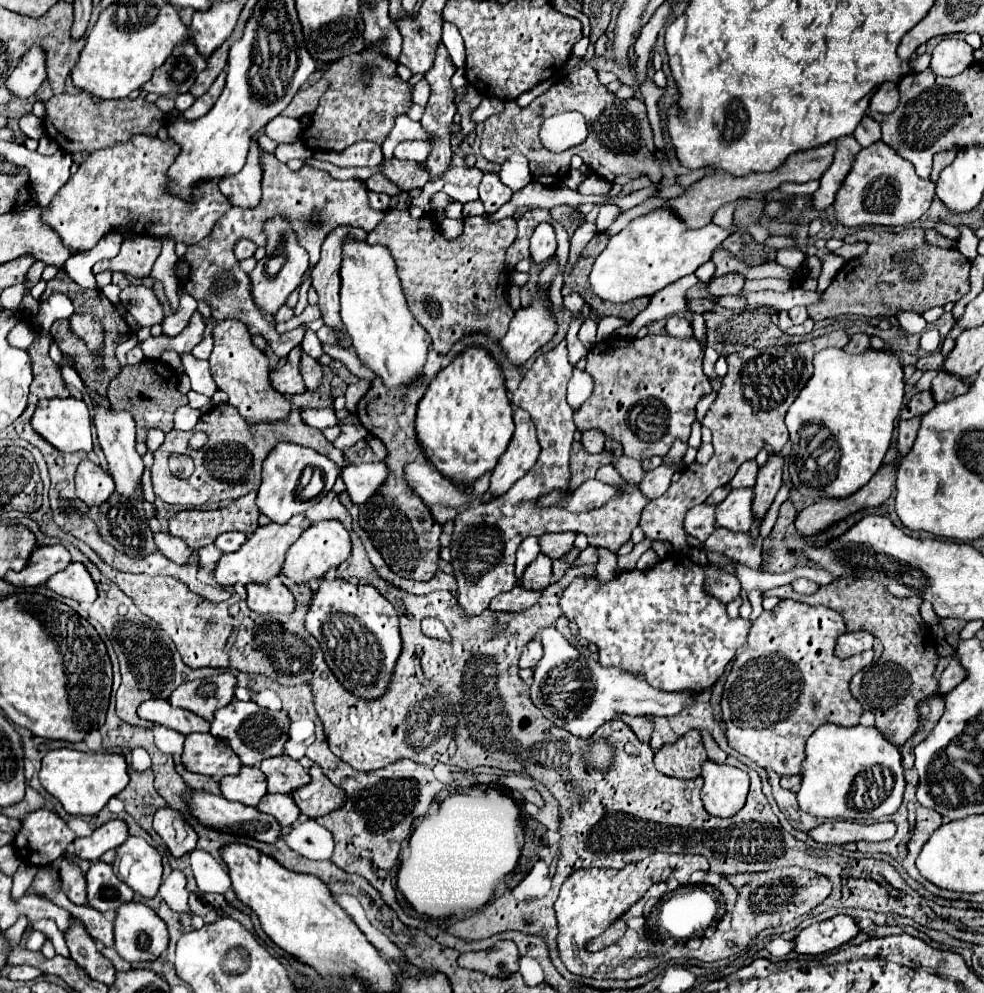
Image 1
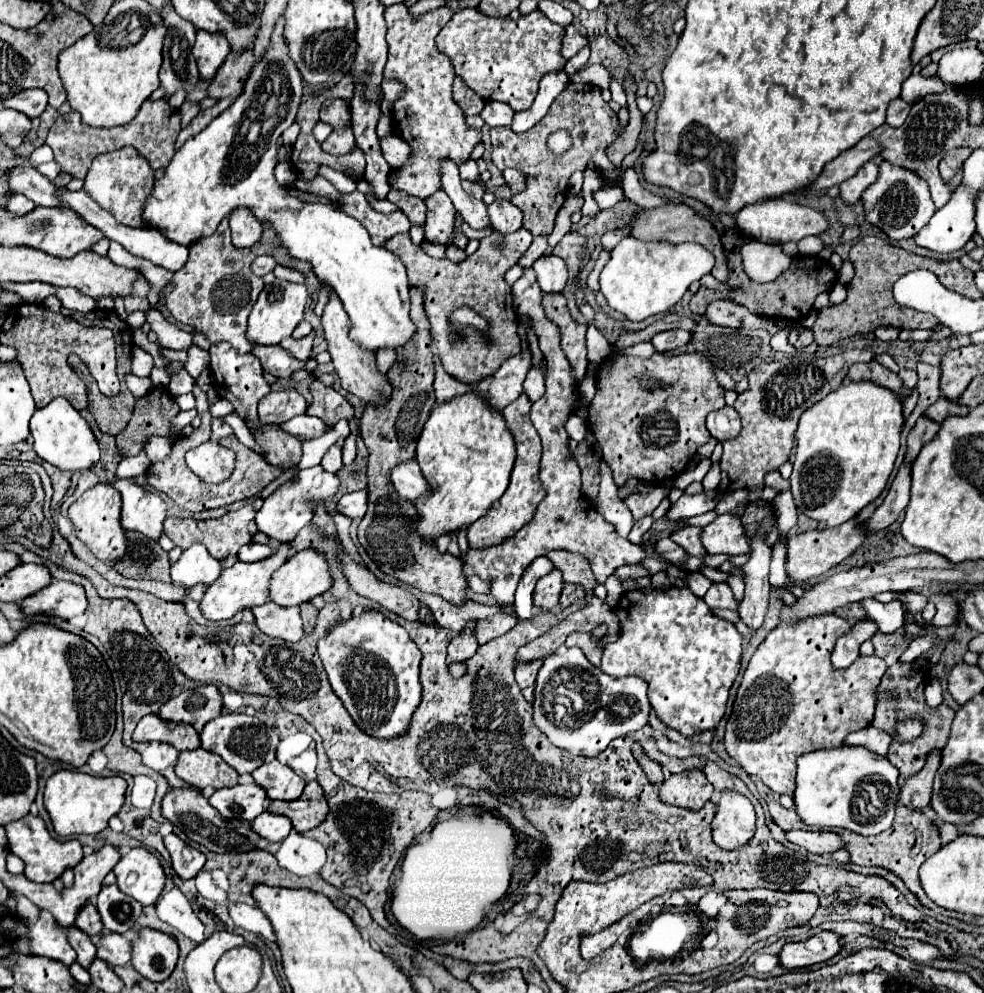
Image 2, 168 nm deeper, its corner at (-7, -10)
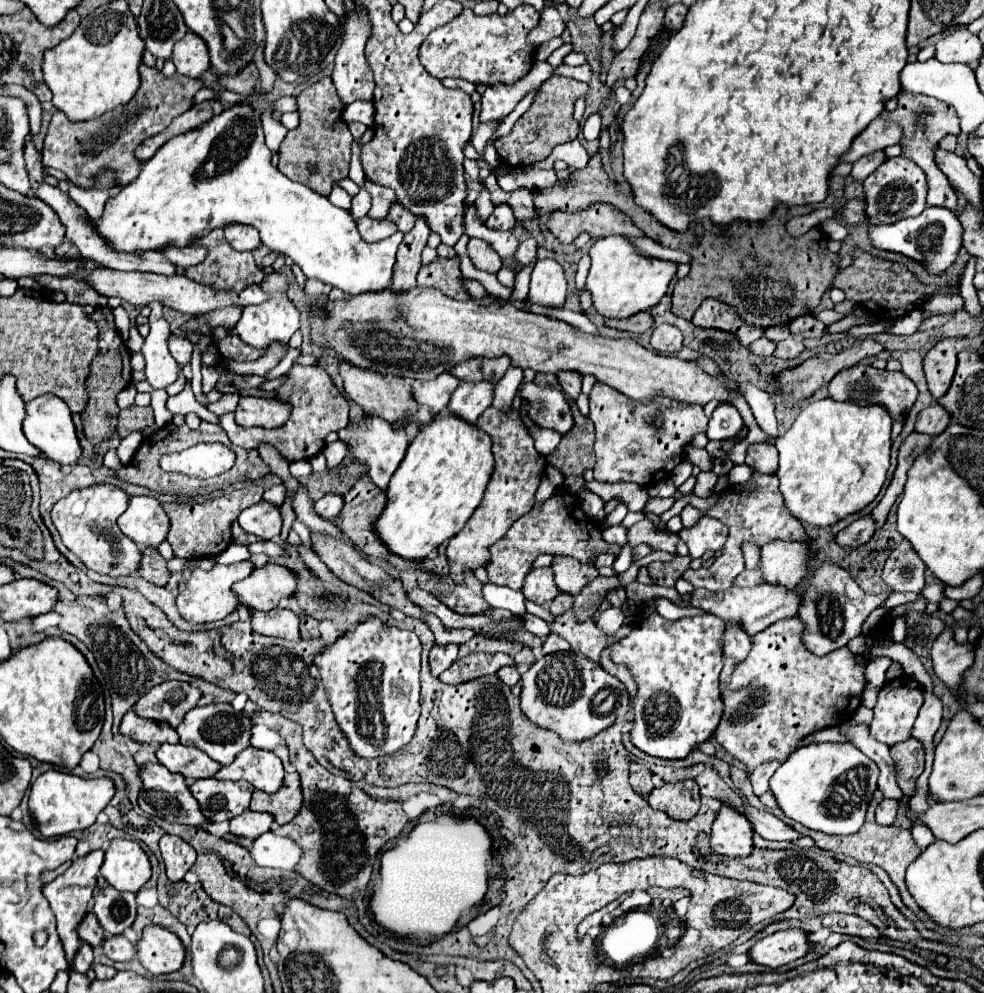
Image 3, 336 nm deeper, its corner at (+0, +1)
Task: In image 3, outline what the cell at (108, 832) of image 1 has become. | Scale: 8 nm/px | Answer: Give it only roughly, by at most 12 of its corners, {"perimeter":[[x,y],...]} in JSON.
{"perimeter":[[104,850],[80,856],[42,886],[68,962]]}

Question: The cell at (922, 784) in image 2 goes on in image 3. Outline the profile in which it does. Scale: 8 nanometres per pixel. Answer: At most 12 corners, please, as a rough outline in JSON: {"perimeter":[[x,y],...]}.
{"perimeter":[[884,798],[876,810],[878,824],[892,824],[900,800]]}

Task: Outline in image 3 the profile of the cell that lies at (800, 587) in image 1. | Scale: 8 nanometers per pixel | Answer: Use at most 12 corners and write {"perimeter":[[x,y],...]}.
{"perimeter":[[744,570],[736,586],[760,586],[764,582],[758,570]]}

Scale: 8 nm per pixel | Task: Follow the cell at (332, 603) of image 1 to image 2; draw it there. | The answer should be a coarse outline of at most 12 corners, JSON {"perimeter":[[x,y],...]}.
{"perimeter":[[379,611],[317,651],[363,733],[395,739],[421,703],[421,651]]}

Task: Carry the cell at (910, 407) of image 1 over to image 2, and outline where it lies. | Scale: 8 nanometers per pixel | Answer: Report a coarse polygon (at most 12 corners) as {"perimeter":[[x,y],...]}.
{"perimeter":[[919,417],[907,437],[905,463],[917,459],[921,447],[939,431],[937,423]]}

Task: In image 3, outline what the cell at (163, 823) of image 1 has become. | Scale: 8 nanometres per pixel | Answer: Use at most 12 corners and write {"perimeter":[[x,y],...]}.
{"perimeter":[[174,834],[160,838],[166,874],[182,880],[196,850]]}

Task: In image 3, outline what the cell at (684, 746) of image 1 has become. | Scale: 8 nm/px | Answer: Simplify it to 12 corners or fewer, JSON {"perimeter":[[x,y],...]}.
{"perimeter":[[692,778],[650,792],[652,808],[690,820],[700,808]]}

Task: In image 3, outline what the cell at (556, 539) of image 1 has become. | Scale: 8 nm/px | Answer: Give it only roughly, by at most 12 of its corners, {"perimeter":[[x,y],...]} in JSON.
{"perimeter":[[554,556],[556,586],[578,594],[598,576],[594,566]]}

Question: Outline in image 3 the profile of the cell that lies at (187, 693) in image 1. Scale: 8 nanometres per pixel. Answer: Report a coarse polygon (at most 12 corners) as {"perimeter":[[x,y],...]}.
{"perimeter":[[170,680],[136,702],[138,716],[178,726],[202,692]]}

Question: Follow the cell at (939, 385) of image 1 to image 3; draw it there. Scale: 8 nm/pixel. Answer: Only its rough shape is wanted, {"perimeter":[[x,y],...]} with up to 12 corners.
{"perimeter":[[938,402],[918,414],[916,430],[936,436],[952,420]]}

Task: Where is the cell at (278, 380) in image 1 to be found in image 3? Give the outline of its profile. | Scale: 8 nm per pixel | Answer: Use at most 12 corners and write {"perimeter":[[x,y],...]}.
{"perimeter":[[242,396],[236,422],[244,428],[282,426],[284,400]]}

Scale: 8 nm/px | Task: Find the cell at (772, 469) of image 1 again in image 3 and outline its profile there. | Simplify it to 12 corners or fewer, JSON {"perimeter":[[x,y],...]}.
{"perimeter":[[728,624],[724,656],[742,662],[750,636],[740,624]]}

